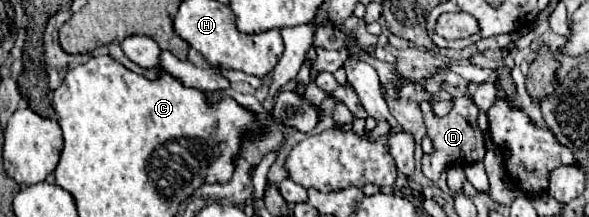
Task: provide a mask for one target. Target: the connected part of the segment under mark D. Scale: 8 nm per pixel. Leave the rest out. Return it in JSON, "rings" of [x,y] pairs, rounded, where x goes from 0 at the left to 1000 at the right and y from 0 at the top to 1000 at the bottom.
{"rings":[[[779,442],[766,461],[769,498],[762,507],[759,535],[739,535],[732,488],[718,488],[718,553],[725,581],[725,627],[735,645],[735,700],[718,710],[715,728],[715,774],[718,802],[728,829],[742,829],[756,774],[762,765],[796,765],[803,747],[820,737],[823,719],[823,664],[820,664],[820,608],[810,581],[813,544],[813,498],[806,488],[800,442]]]}

